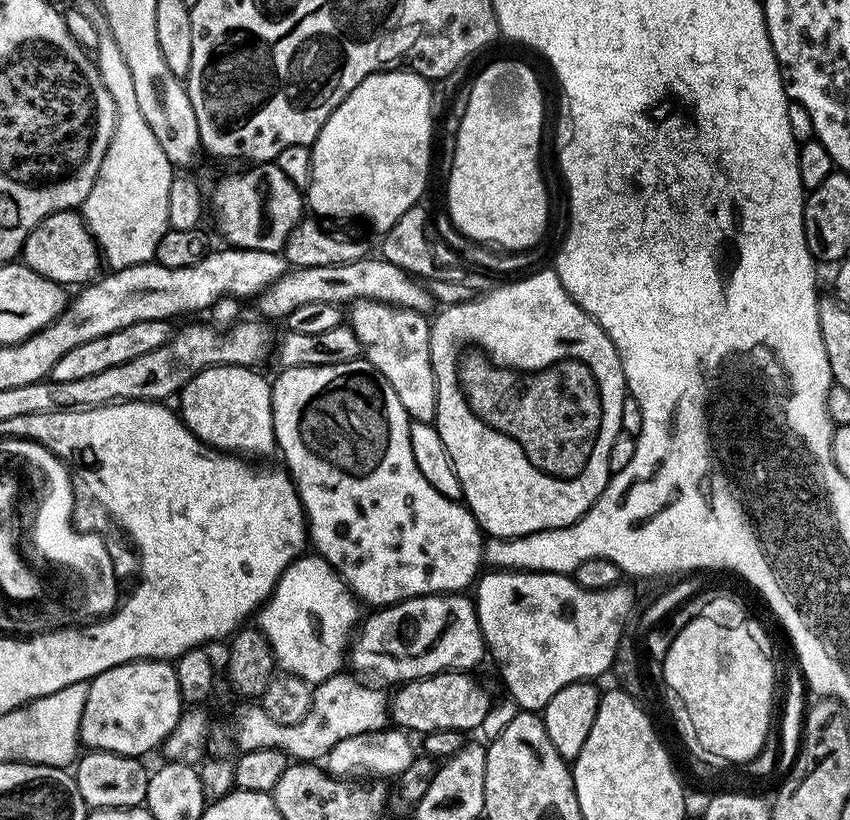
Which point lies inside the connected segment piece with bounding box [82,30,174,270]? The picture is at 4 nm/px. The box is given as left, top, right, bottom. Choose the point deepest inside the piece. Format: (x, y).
(126, 210)

